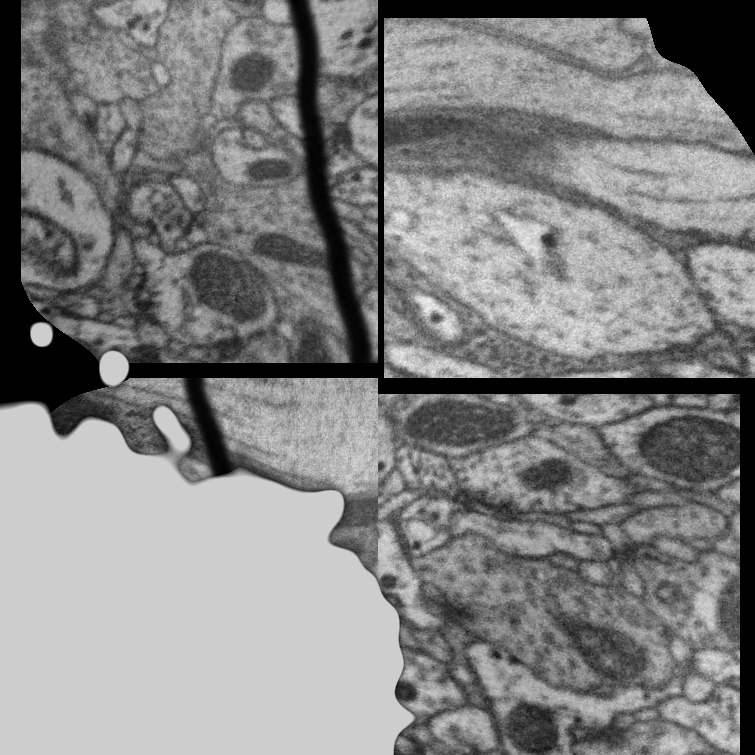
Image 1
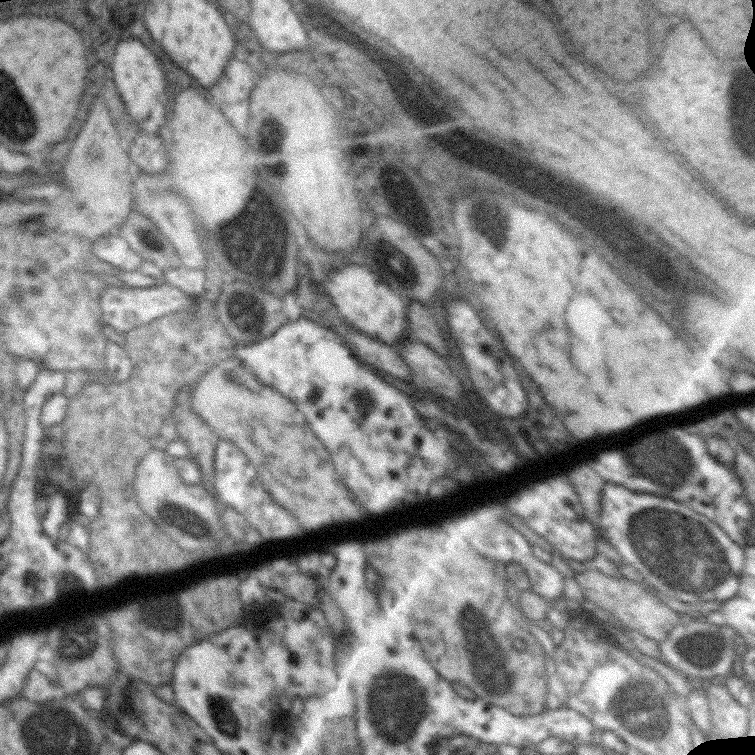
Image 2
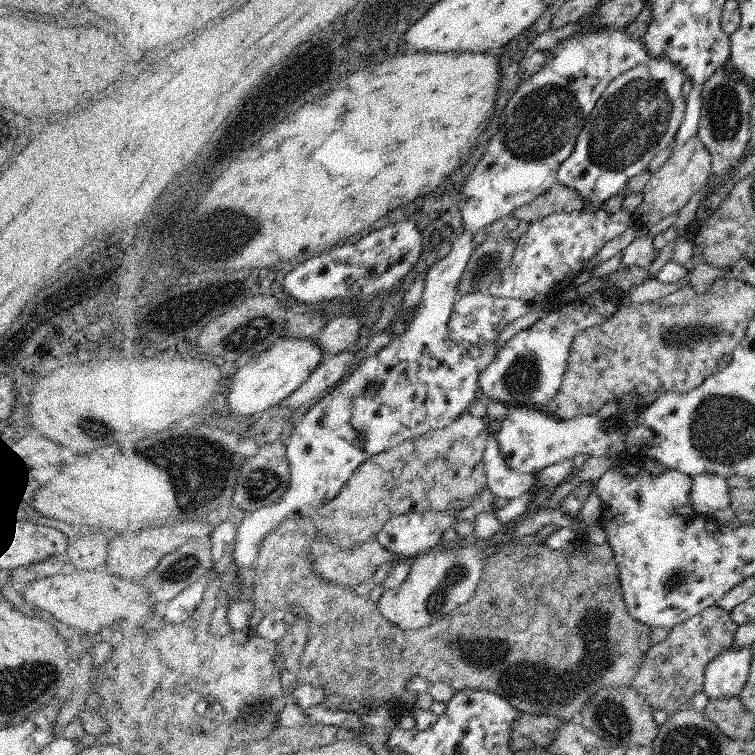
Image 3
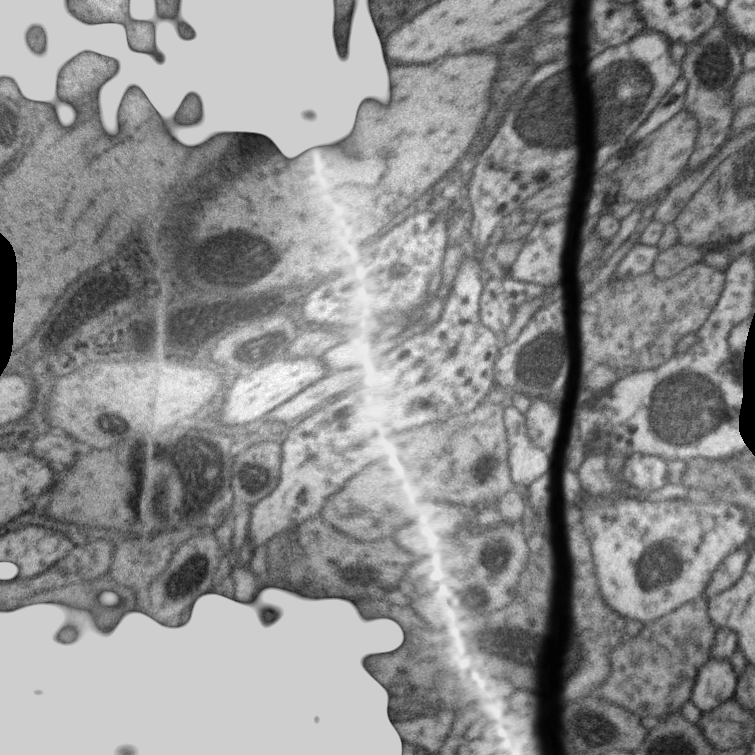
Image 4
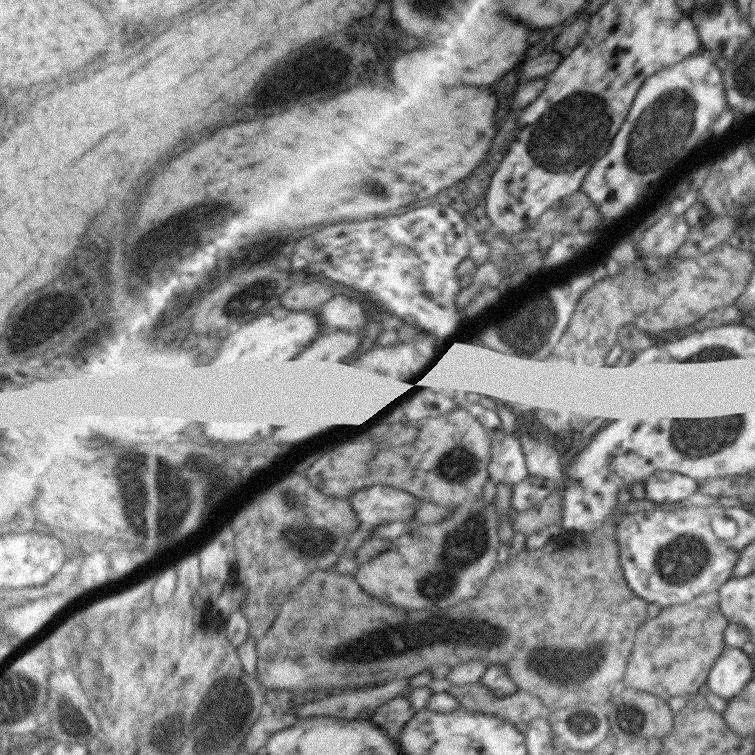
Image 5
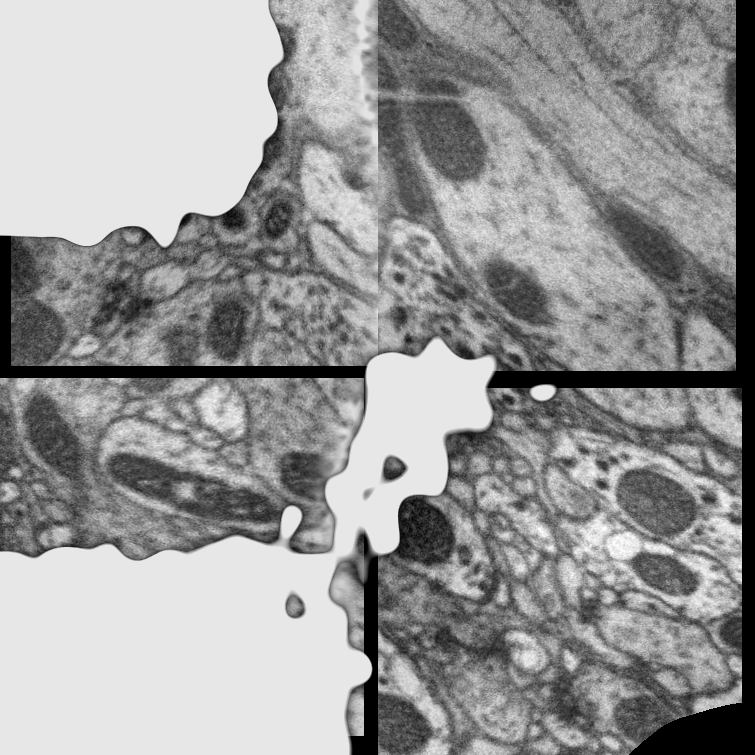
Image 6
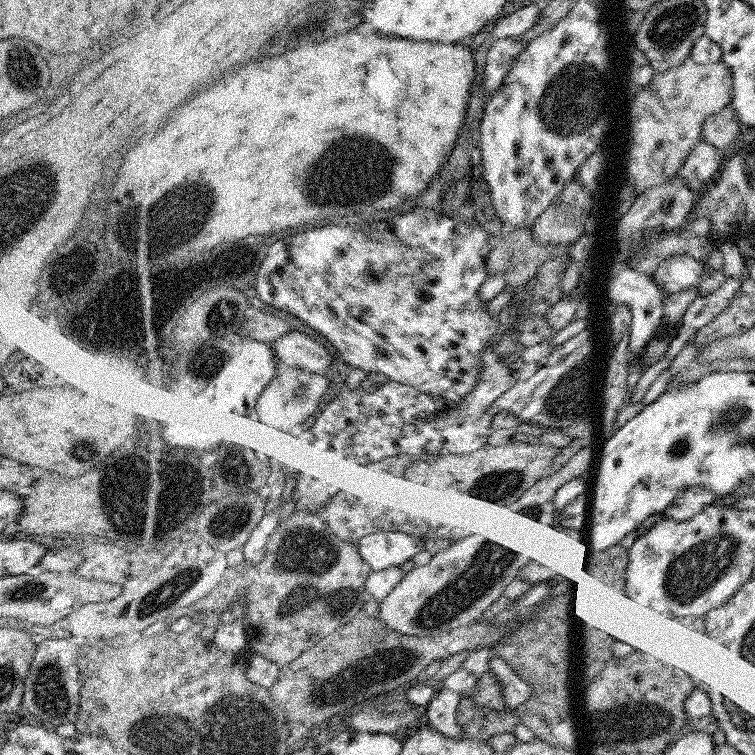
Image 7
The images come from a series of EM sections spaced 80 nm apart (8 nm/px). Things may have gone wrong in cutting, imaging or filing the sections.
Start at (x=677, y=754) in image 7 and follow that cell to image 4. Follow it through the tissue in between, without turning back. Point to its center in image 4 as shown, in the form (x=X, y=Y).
(x=717, y=683)

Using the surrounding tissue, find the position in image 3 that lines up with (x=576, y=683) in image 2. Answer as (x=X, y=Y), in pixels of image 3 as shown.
(x=739, y=248)

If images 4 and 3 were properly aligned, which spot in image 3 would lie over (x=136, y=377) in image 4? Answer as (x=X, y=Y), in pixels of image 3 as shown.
(x=105, y=379)

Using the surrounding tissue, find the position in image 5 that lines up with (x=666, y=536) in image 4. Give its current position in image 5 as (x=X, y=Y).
(x=685, y=538)

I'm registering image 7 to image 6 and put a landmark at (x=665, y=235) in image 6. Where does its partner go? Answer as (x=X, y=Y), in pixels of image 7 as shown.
(x=303, y=9)

